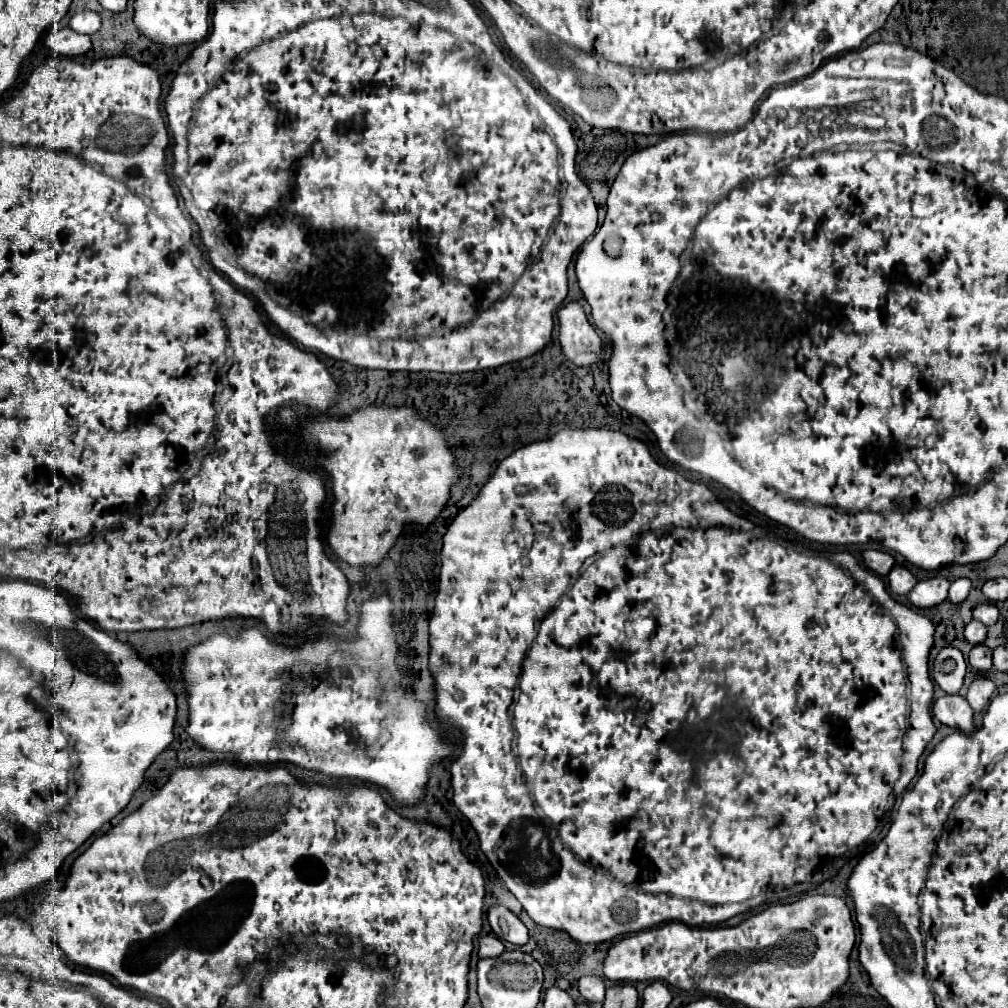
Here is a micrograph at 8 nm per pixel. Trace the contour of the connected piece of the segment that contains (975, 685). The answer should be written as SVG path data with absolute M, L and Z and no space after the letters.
M976 678L968 688L966 700L970 702L970 708L974 712L982 712L992 694L994 694L994 682L990 678Z

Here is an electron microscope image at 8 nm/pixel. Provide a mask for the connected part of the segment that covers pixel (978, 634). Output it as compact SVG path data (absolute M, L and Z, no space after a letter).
M972 620L972 622L966 626L964 636L966 636L966 640L968 640L970 644L982 644L982 642L986 640L986 632L988 632L988 628L986 628L982 622Z

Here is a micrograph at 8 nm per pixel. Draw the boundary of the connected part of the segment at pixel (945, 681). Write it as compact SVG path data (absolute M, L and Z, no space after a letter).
M942 648L934 658L932 676L946 694L958 694L966 674L966 660L958 648Z

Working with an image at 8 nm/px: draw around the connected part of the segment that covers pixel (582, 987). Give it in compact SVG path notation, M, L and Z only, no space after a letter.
M582 976L578 980L578 990L586 1002L602 1002L606 986L600 976Z

